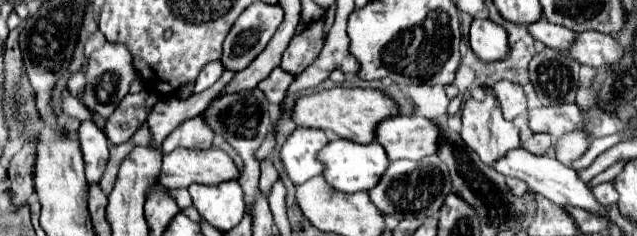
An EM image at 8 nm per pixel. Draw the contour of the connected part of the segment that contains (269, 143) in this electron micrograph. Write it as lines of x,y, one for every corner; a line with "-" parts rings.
273,128
273,130
267,134
267,138
263,140
263,144
261,144
259,152
257,152
257,158
259,158
259,160
267,158
267,156
275,150
275,144
277,144
277,142
275,142
275,136
277,136
277,134
275,134
275,128

